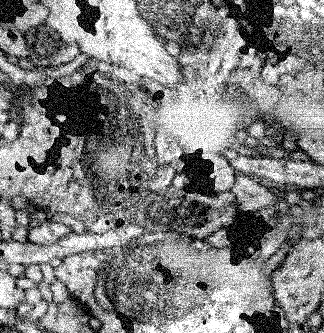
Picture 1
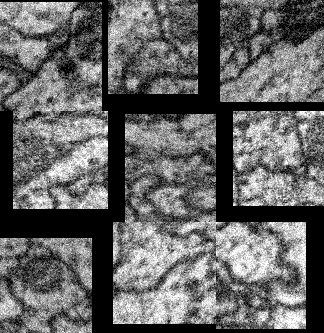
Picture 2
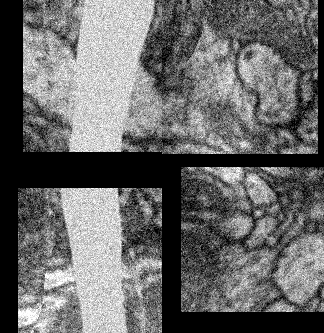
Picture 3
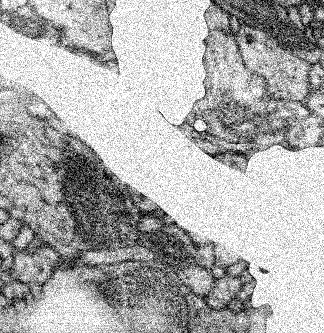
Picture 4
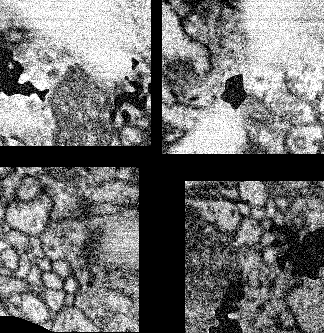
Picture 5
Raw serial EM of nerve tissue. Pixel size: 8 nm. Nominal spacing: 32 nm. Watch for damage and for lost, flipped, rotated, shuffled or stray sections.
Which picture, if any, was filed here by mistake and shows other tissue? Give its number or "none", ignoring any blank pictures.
2

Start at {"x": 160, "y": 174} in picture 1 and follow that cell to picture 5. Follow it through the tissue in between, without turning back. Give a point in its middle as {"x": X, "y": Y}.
{"x": 131, "y": 134}

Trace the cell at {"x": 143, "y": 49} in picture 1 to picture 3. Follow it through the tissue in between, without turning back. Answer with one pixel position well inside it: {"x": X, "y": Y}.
{"x": 45, "y": 66}

